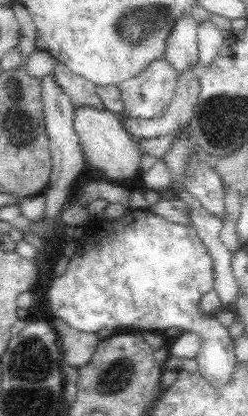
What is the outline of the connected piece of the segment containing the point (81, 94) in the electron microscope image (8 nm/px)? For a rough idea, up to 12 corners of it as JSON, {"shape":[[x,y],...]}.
{"shape":[[62,63],[54,80],[72,105],[104,110],[97,85]]}

